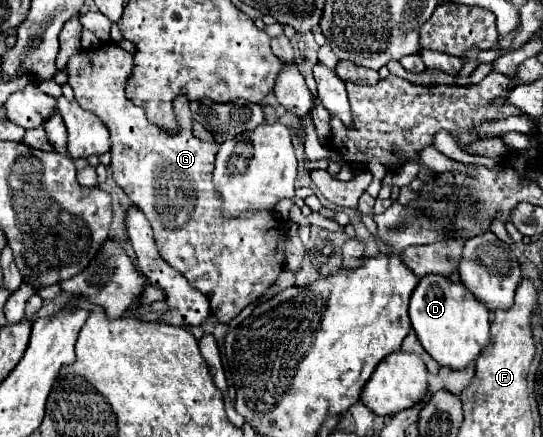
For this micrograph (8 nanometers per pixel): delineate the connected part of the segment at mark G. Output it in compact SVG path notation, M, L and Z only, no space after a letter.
M106 42L106 46L100 46L96 50L82 50L74 54L68 60L66 72L68 72L68 84L74 90L76 102L96 112L100 116L112 138L112 174L118 186L128 194L134 206L138 206L146 218L150 220L154 228L154 238L160 256L176 268L196 290L200 290L204 296L208 296L214 316L220 322L230 322L234 316L238 316L248 304L252 304L260 294L264 294L278 278L278 274L284 268L284 224L278 222L270 212L250 212L250 216L240 216L234 220L224 220L222 212L218 212L218 194L212 188L212 170L214 170L214 158L218 144L202 142L192 134L192 112L190 102L186 96L174 98L174 114L178 122L178 132L170 134L164 128L148 122L144 108L132 104L124 96L126 80L130 78L130 72L134 68L132 54L122 50L114 42Z

